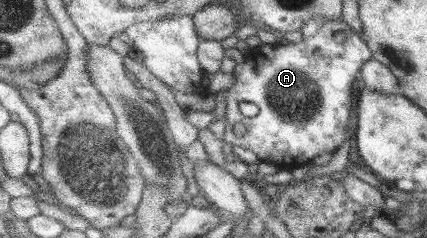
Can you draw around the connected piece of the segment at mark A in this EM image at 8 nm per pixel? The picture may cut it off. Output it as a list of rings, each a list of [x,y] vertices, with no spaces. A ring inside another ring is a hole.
[[[317,16],[301,28],[301,34],[303,40],[293,44],[280,46],[276,43],[265,43],[258,48],[247,49],[244,62],[233,69],[235,84],[219,92],[225,97],[227,108],[224,142],[252,151],[261,161],[271,163],[279,170],[293,172],[309,161],[313,162],[317,156],[325,152],[336,153],[343,146],[345,129],[353,114],[353,84],[357,82],[363,66],[374,58],[366,38],[345,22],[344,18],[335,20]],[[337,32],[345,33],[345,40],[341,43],[335,42]],[[241,102],[254,103],[260,109],[259,114],[255,117],[243,116],[239,110]],[[237,124],[247,126],[244,136],[238,136],[233,130]]]

